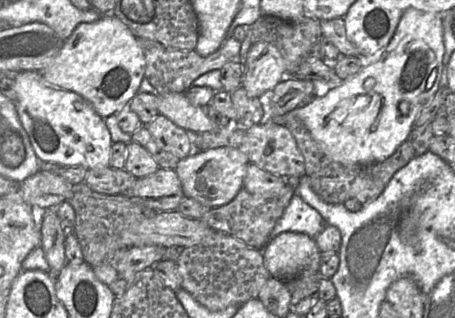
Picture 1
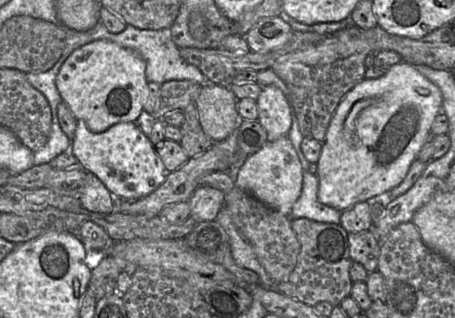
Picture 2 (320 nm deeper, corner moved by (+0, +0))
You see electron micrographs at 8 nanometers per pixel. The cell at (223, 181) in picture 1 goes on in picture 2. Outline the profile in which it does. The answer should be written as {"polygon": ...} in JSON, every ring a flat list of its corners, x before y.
{"polygon":[[198,186,189,200,191,217,196,222,215,220,225,204,225,196,225,193,217,187]]}

